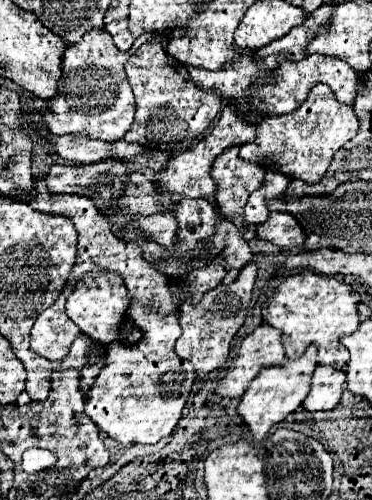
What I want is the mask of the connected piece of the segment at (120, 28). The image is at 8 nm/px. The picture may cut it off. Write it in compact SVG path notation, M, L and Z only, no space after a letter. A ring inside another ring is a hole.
M127 18L115 20L115 22L107 24L105 28L107 28L107 32L111 32L113 42L115 42L115 46L117 46L121 52L125 52L125 50L131 48L131 44L133 44L135 38L131 36L131 32L129 32L129 28L127 28Z

